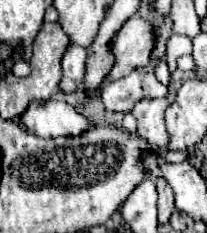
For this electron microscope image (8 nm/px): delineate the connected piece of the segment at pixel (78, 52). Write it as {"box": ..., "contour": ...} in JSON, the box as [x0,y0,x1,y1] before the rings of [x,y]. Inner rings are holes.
{"box":[60,43,88,93],"contour":[[[74,43],[68,45],[62,57],[62,79],[60,79],[60,89],[64,93],[72,93],[82,85],[86,71],[86,55],[88,51],[84,47]]]}

